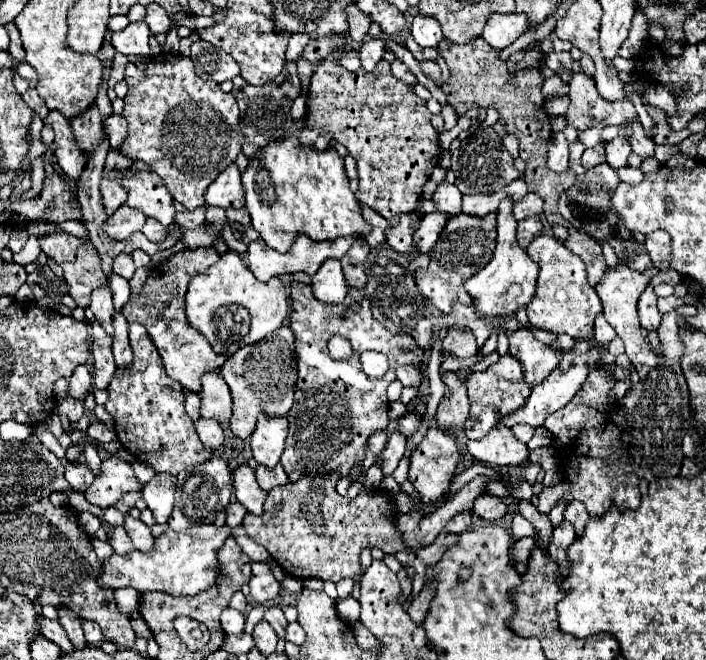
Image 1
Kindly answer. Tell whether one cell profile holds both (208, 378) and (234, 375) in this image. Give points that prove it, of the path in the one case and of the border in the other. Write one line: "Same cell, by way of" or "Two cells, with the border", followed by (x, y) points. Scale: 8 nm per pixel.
Two cells, with the border (219, 371), (220, 374), (223, 376), (225, 383), (227, 383), (229, 389), (231, 390), (233, 402), (232, 419), (228, 422), (226, 426)

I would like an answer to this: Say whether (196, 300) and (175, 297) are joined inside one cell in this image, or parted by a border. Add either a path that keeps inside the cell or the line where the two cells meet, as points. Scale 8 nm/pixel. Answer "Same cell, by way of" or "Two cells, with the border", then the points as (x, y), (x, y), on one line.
Two cells, with the border (214, 265), (191, 279), (185, 297), (185, 313), (189, 325), (194, 330), (200, 331), (205, 336), (205, 339), (207, 339)

